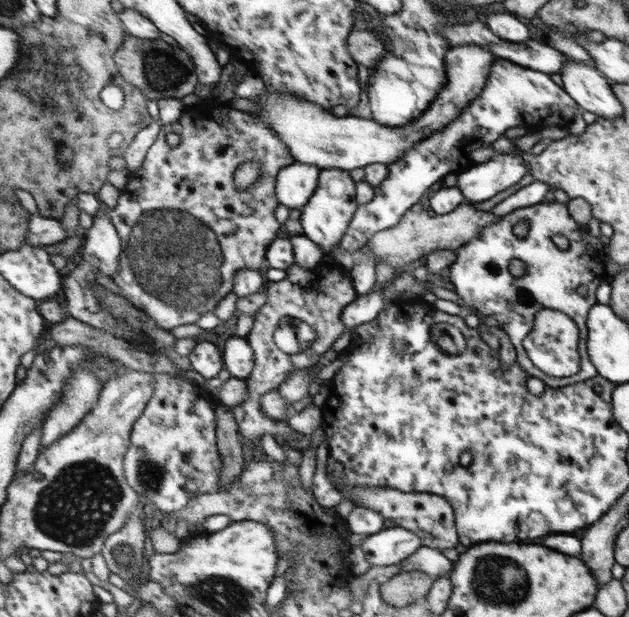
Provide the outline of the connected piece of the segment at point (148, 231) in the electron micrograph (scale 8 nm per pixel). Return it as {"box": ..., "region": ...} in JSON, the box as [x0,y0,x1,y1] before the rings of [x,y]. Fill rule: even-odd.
{"box":[109,105,295,332],"region":[[[228,105],[213,108],[212,112],[206,116],[197,117],[192,113],[186,112],[177,122],[164,126],[159,139],[154,143],[144,166],[133,173],[129,186],[123,191],[123,196],[119,201],[119,205],[109,209],[109,215],[115,222],[115,226],[119,228],[123,238],[123,255],[121,258],[121,271],[119,275],[113,277],[113,281],[119,285],[119,293],[128,301],[131,301],[137,308],[142,309],[149,314],[158,325],[168,332],[179,331],[181,325],[196,324],[205,313],[209,311],[219,311],[219,303],[223,303],[223,299],[227,299],[227,295],[234,289],[234,277],[238,271],[247,269],[261,269],[261,265],[265,263],[265,253],[269,253],[269,247],[273,245],[277,231],[281,229],[279,221],[275,218],[275,209],[279,205],[277,197],[275,197],[275,175],[286,165],[295,163],[294,155],[287,148],[287,144],[279,138],[277,133],[264,123],[260,117],[253,114],[235,110]],[[169,133],[181,135],[181,143],[171,146],[167,143]],[[257,160],[261,162],[261,177],[257,179],[256,185],[245,192],[239,192],[235,185],[236,171],[243,162],[251,162]]]}

